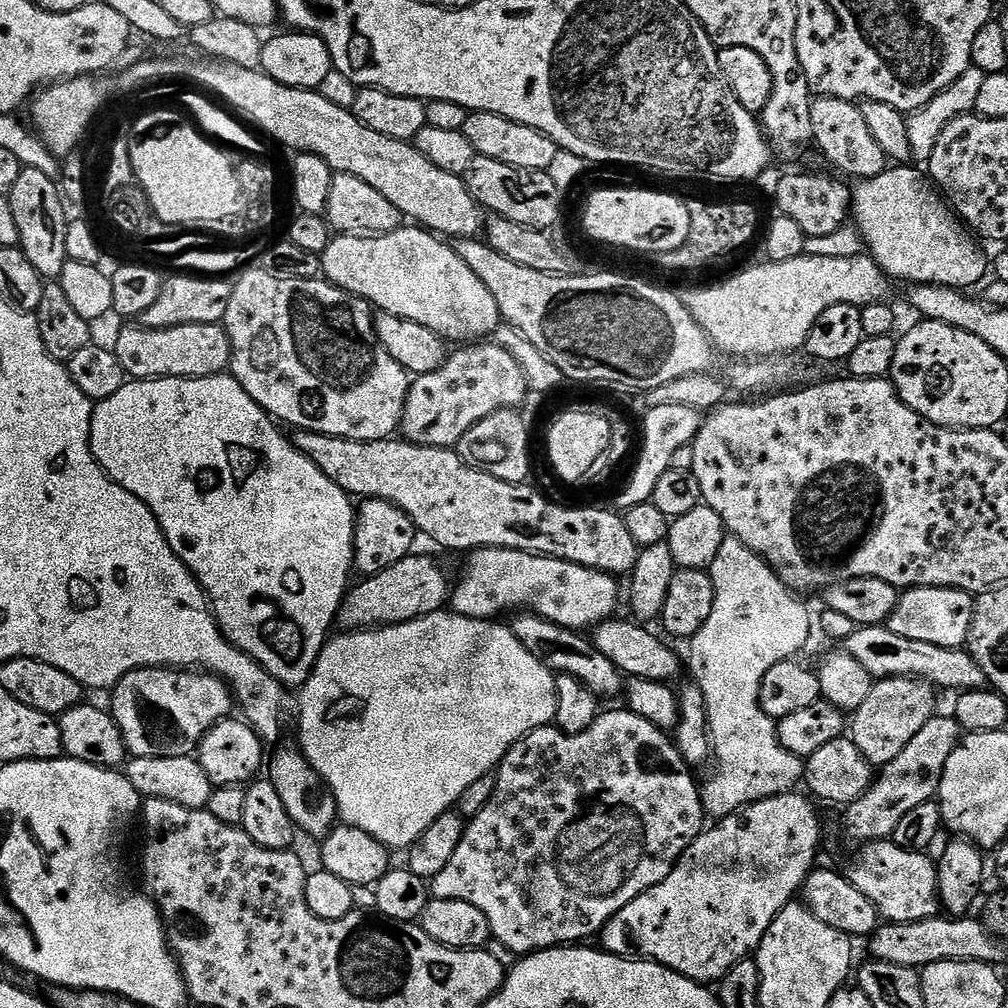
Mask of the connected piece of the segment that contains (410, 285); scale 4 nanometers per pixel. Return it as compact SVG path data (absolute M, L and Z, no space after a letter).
M401 226L384 236L346 236L333 235L330 246L320 258L323 279L336 284L355 296L361 296L379 311L389 312L407 320L418 322L434 334L441 336L445 342L480 342L491 337L502 323L498 310L498 302L494 302L494 294L486 290L486 285L462 258L458 258L455 247L433 233L419 226Z

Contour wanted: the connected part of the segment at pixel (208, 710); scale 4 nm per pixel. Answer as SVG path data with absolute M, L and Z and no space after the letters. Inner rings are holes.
M139 668L126 674L111 689L110 711L120 727L128 756L142 758L178 758L191 756L199 748L206 730L219 720L225 719L234 708L232 689L225 686L217 677L199 670L177 670L174 668Z

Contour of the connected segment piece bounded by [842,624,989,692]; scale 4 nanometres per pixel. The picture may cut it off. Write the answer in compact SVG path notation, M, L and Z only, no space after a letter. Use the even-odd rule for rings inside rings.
M869 624L857 626L850 638L842 641L843 651L849 652L876 680L885 680L891 676L913 676L916 680L926 680L933 688L956 688L960 692L973 692L976 688L988 688L986 674L974 662L971 652L964 648L933 646L931 642L914 642L910 638L901 638L887 626Z

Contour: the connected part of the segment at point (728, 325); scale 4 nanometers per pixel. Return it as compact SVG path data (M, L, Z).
M805 254L790 258L790 262L763 262L757 268L748 268L721 284L709 288L696 288L693 292L683 293L682 299L690 314L708 335L717 349L733 352L736 358L759 358L777 354L792 354L803 349L810 334L810 326L818 317L830 310L830 306L849 304L864 308L867 304L878 304L889 299L889 277L867 254L861 256L811 256Z

